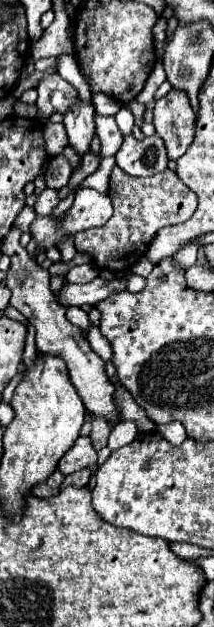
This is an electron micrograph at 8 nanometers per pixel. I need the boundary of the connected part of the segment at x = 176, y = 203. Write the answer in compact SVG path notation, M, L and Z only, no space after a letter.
M114 167L110 173L110 199L114 207L114 215L110 217L110 221L102 227L80 231L74 239L76 251L88 253L98 269L108 271L130 269L144 257L158 229L188 221L192 217L192 211L196 209L196 195L190 193L190 189L170 169L154 177L134 179L122 173L120 167Z

